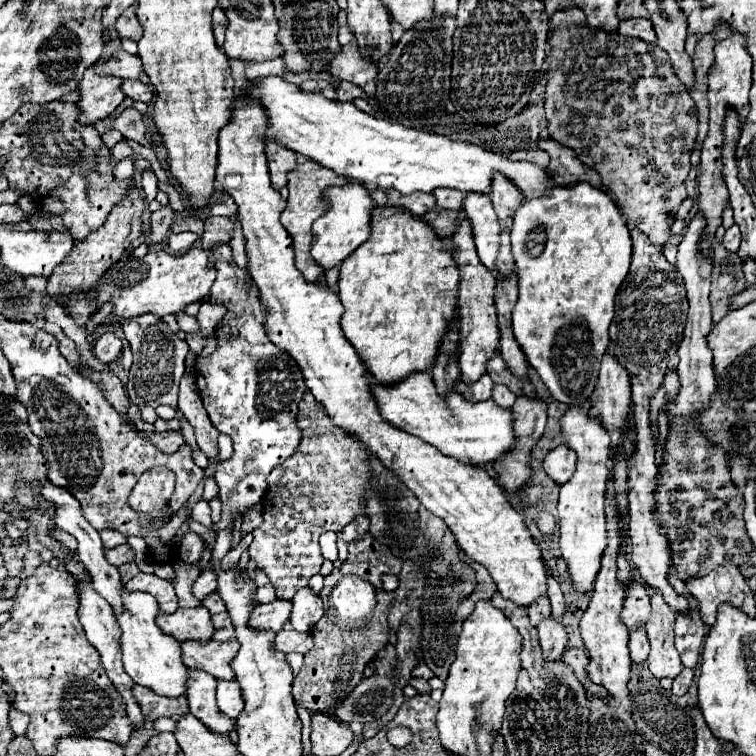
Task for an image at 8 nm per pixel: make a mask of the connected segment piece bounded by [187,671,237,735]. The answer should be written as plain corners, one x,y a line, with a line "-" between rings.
189,671
189,685
187,685
189,709
209,731
227,735
237,727
237,721
219,711
215,701
215,687
217,681
209,673

